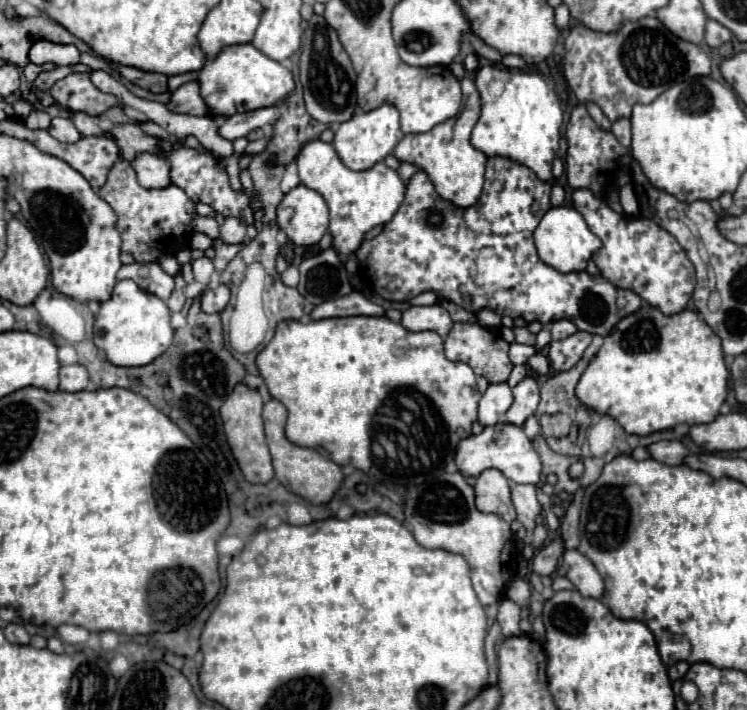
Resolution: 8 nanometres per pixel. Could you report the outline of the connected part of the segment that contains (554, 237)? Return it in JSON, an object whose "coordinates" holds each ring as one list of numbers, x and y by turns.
{"coordinates":[[557,206,557,208,551,208,535,228,535,246,537,246,539,258,547,266,555,268,561,274,569,274,569,272,581,272,587,268,587,262,593,256,593,252,601,248,601,240,587,228,583,216,575,208]]}

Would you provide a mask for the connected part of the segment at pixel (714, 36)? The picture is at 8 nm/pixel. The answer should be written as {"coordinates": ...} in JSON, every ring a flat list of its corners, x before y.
{"coordinates":[[715,20,707,22,707,26,705,26,705,42,707,42,709,48,719,48,721,44,725,44,729,40,731,40,731,32,725,26,717,24]]}

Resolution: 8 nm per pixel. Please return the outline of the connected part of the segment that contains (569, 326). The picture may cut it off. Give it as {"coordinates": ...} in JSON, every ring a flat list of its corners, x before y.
{"coordinates":[[555,320,551,324,551,338,553,340,563,340,563,338,571,336,573,332,577,332,577,326,571,320]]}

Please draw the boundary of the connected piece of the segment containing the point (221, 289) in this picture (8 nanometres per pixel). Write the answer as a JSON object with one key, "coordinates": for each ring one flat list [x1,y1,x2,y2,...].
{"coordinates":[[219,284,215,288,207,288,201,296,201,310,205,314,217,314,229,304,229,288]]}

